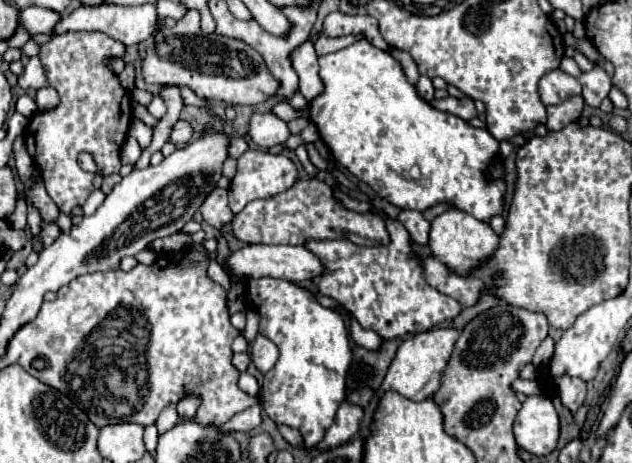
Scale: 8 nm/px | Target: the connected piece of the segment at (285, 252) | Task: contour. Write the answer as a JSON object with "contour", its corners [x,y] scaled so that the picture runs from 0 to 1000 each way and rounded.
{"contour":[[[402,527],[402,531],[383,531],[383,540],[367,544],[354,566],[354,587],[361,596],[386,596],[386,600],[449,600],[465,613],[487,609],[491,600],[513,587],[513,575],[494,544],[487,544],[481,531],[421,531],[421,527]]]}

